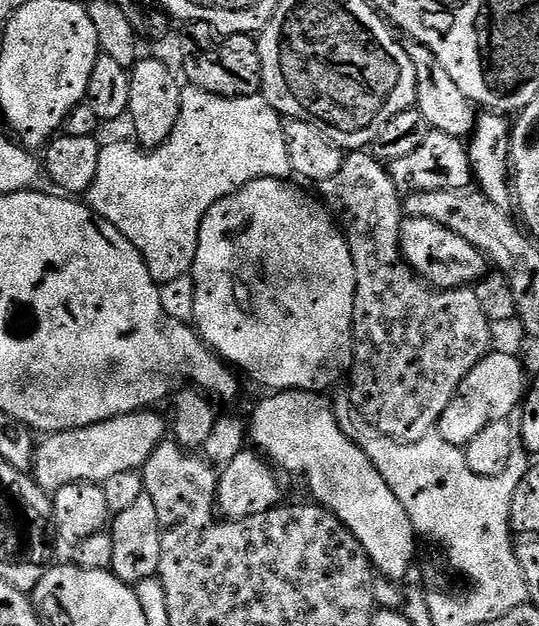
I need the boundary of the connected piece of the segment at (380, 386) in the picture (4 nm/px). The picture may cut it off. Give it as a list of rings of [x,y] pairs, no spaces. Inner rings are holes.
[[[349,152],[338,175],[319,182],[318,189],[323,204],[348,240],[356,264],[351,404],[361,417],[388,436],[402,442],[421,441],[439,426],[442,411],[450,407],[450,399],[454,399],[462,379],[474,371],[483,357],[493,352],[494,323],[486,311],[482,311],[475,288],[437,289],[408,265],[400,250],[402,190],[394,183],[391,172],[371,152]]]

